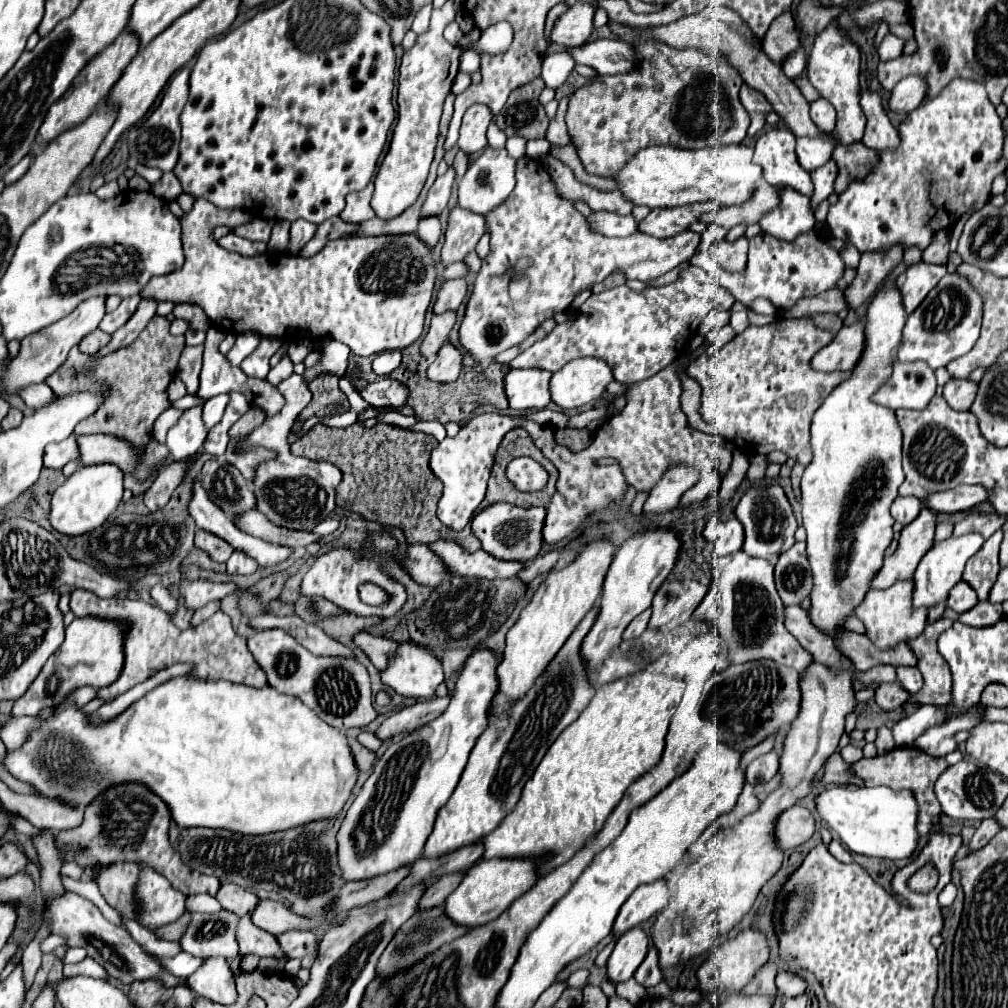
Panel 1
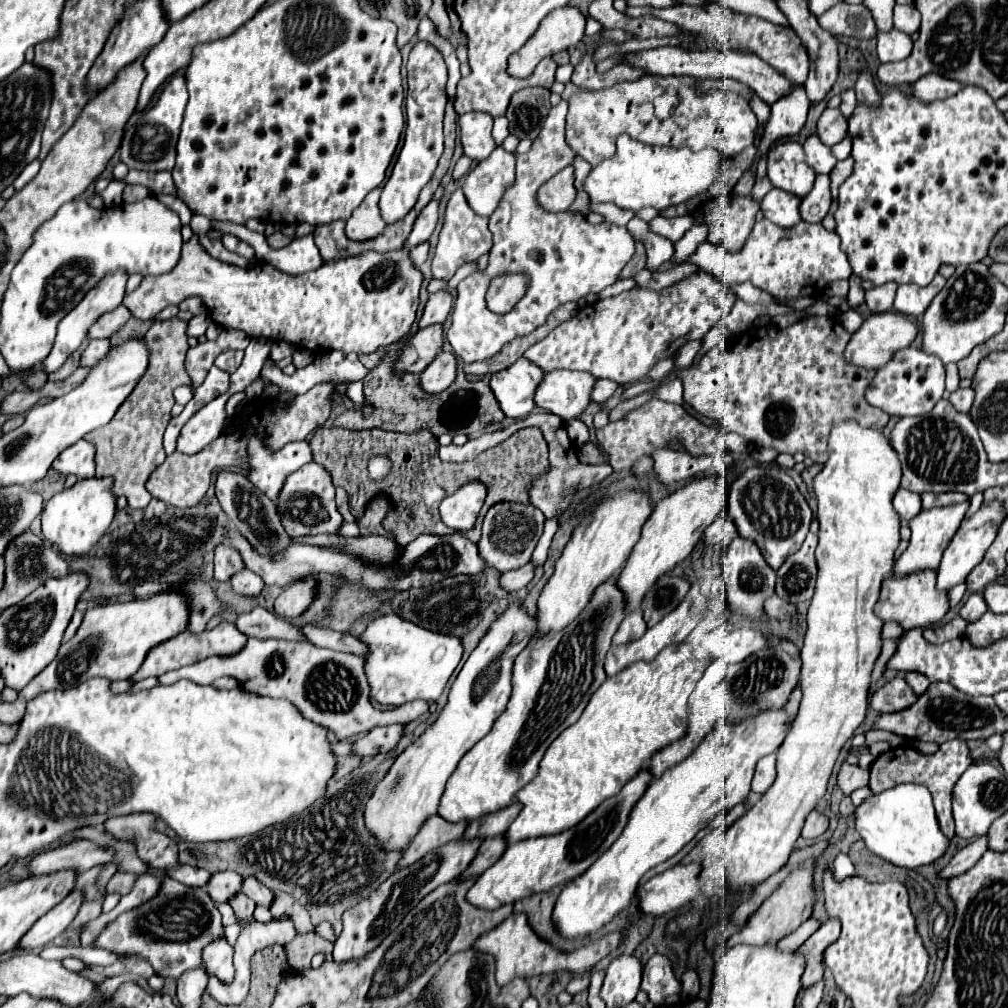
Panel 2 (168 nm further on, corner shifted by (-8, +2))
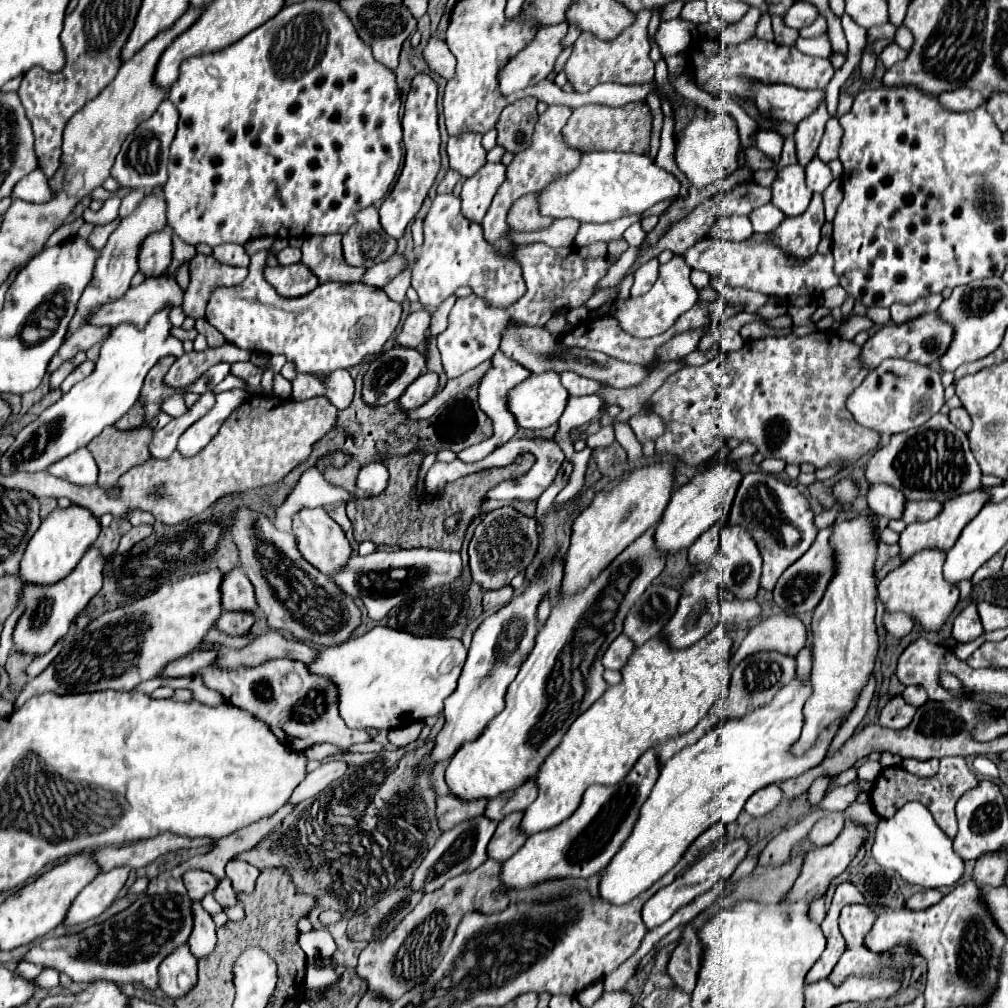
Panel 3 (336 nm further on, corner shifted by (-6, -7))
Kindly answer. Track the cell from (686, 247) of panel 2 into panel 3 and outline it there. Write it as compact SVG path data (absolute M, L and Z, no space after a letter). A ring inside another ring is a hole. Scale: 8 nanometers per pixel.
M674 256L670 262L660 266L660 276L654 282L654 286L638 298L628 300L616 300L610 308L610 316L618 320L618 326L636 338L652 338L662 332L666 332L680 314L690 310L694 304L698 304L698 292L690 284L690 270L684 266L684 258Z

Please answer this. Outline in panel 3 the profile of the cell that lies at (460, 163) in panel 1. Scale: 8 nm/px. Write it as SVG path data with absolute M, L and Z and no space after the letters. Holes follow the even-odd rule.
M448 170L448 172L446 172L446 176L442 178L442 182L438 184L436 192L438 192L438 194L452 192L452 188L454 188L454 184L456 184L458 180L460 180L460 174L458 174L458 172L454 172L454 170Z

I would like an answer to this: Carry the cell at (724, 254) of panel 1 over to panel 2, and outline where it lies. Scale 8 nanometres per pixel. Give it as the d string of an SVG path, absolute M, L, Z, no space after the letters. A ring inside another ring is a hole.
M718 195L710 203L706 203L698 213L698 221L706 221L710 225L708 241L714 245L724 245L730 253L744 247L750 231L756 223L756 213L760 205L752 201L752 197L730 199L728 195Z

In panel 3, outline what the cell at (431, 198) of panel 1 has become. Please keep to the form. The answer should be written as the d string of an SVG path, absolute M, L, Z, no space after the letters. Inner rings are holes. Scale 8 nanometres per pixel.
M394 254L388 262L382 262L378 266L372 266L364 272L364 276L360 278L360 284L366 284L366 286L374 286L374 288L382 288L386 286L396 274L402 272L406 260L398 254Z

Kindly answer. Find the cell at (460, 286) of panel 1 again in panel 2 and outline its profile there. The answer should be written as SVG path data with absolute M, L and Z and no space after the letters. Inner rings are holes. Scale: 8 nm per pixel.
M442 289L430 295L426 307L424 307L424 315L418 321L420 327L428 327L434 323L444 323L446 317L452 313L452 305L454 305L454 295L450 289Z

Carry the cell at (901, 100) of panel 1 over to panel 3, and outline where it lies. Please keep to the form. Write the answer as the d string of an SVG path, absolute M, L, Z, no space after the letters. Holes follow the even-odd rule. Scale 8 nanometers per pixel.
M956 90L956 92L944 92L938 96L940 104L946 106L948 110L952 112L970 112L970 110L976 110L980 106L984 106L984 96L976 90Z

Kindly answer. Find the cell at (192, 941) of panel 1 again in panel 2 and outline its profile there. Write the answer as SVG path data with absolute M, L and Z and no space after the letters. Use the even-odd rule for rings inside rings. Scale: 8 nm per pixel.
M164 877L160 893L142 907L126 911L116 921L112 921L96 939L96 947L130 957L142 957L152 963L160 977L176 979L184 971L196 969L200 965L202 949L220 937L224 937L222 917L214 907L208 891L186 887Z

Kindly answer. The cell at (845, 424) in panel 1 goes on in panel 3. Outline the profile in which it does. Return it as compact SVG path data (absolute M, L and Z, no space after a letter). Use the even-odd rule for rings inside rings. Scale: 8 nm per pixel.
M846 478L834 486L834 496L842 504L834 534L832 534L832 548L836 552L838 570L832 578L820 606L814 610L812 618L812 652L814 652L814 666L810 682L814 686L812 696L806 700L804 706L804 728L802 736L792 748L794 754L804 754L818 738L820 730L832 724L836 718L844 718L856 706L856 700L862 688L868 682L868 676L874 670L874 660L878 654L878 636L876 636L876 578L874 578L874 560L876 560L876 536L872 518L862 516L854 520L846 520L846 506L854 504L858 498L858 486L854 480Z

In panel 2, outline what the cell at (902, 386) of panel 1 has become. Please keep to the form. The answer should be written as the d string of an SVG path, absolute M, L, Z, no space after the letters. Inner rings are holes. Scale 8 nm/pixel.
M906 347L894 353L894 357L878 369L874 381L866 389L866 401L872 407L880 407L888 415L908 417L928 413L944 393L944 365L938 357L924 353L916 347Z

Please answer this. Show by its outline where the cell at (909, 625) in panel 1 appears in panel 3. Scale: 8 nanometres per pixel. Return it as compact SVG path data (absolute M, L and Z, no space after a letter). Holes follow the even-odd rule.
M922 550L906 560L900 568L892 570L884 580L878 582L878 594L888 612L904 612L920 622L926 630L940 630L950 612L958 602L958 586L950 584L942 576L946 552L940 550Z

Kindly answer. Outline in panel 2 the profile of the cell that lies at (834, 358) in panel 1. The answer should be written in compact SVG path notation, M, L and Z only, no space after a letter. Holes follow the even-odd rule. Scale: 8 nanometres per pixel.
M892 311L874 313L860 325L860 329L856 333L852 333L852 337L844 349L844 361L858 365L858 367L880 369L882 365L886 365L892 359L892 355L898 349L908 347L914 341L916 333L918 333L918 327L914 325L914 321L906 319L902 313L892 313Z

